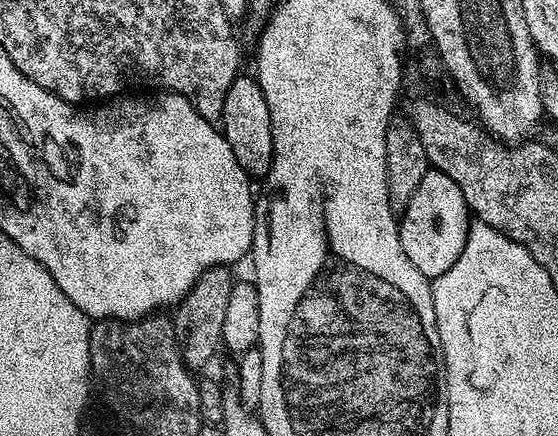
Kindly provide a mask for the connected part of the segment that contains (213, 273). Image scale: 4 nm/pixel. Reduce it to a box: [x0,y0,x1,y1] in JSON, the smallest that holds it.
[173,267,234,371]

